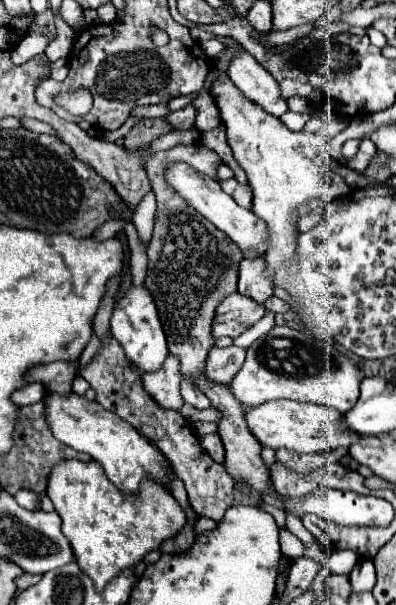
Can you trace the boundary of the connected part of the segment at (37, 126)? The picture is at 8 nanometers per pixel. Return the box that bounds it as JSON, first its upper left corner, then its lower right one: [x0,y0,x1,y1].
[22,119,56,136]

